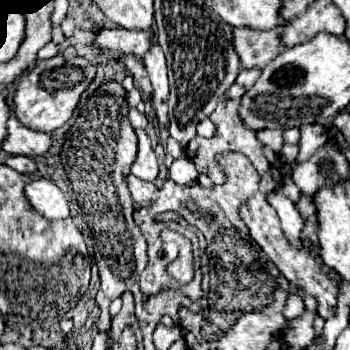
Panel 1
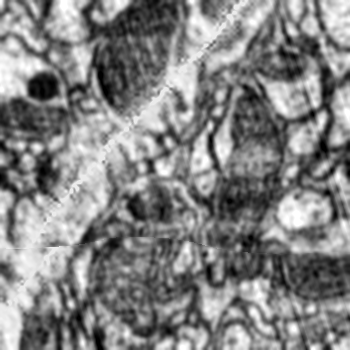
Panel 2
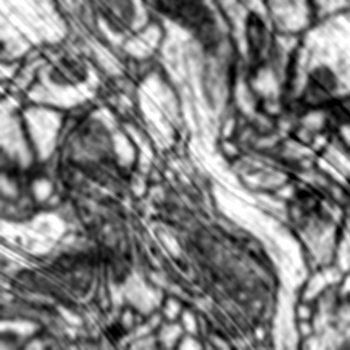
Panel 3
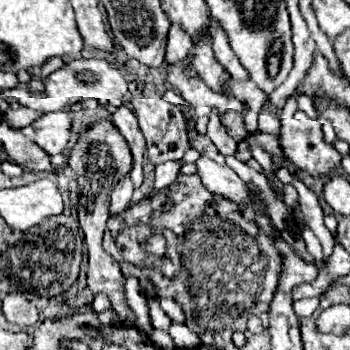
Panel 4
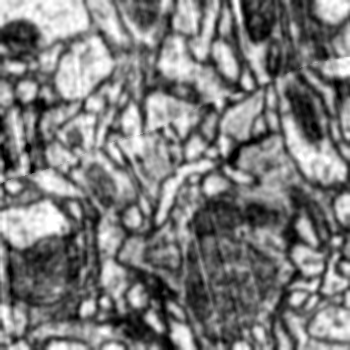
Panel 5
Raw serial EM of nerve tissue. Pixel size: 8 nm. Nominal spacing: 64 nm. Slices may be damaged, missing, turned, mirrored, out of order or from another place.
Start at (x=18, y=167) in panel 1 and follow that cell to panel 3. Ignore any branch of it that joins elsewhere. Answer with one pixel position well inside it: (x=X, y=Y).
(x=8, y=187)

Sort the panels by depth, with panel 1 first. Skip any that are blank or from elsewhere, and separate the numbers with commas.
1, 2, 3, 4, 5

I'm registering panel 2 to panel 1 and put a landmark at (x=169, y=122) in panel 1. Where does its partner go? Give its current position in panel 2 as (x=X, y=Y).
(x=172, y=113)

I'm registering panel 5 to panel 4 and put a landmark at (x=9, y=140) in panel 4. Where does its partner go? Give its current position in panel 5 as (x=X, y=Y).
(x=41, y=141)

